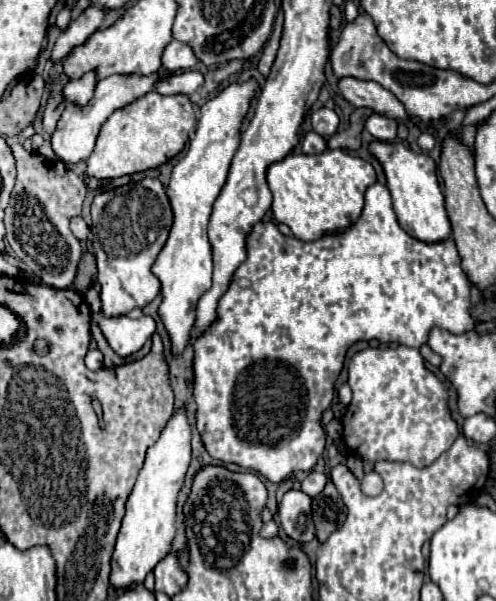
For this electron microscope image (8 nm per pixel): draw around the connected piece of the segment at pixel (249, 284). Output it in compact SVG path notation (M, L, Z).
M375 182L365 192L365 206L361 216L345 228L341 234L325 234L317 240L303 242L295 236L283 236L273 222L259 222L253 226L253 232L247 240L247 260L237 268L233 282L229 290L219 300L217 320L215 324L193 342L195 358L193 358L193 372L195 372L195 386L193 386L193 398L197 402L197 430L201 434L203 446L209 452L211 458L219 460L221 464L237 464L245 470L257 472L263 478L267 478L273 484L279 484L293 476L295 472L311 472L319 460L319 456L325 450L325 430L321 426L321 414L331 406L333 392L335 392L335 380L343 368L345 352L351 344L359 340L379 340L379 342L397 342L403 346L419 348L427 342L431 328L443 328L451 334L463 334L475 328L473 318L469 316L471 308L471 284L461 270L461 258L457 254L455 242L445 240L437 244L425 244L415 238L411 238L397 222L391 196L387 186Z

